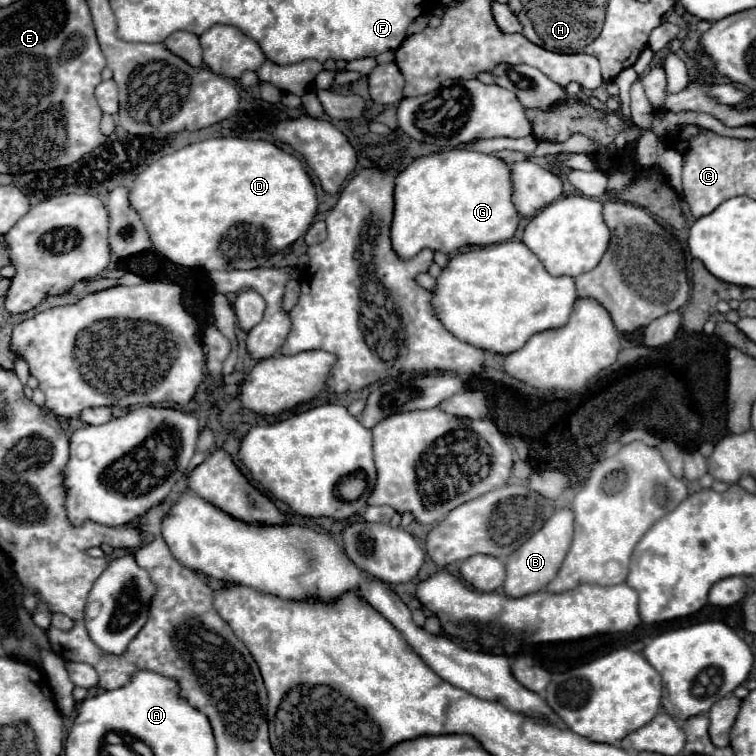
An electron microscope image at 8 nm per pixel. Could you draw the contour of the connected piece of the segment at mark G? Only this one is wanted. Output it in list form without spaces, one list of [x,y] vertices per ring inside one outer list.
[[[445,151],[413,159],[395,177],[395,207],[391,221],[391,247],[399,259],[409,261],[421,249],[453,255],[467,247],[487,247],[513,237],[519,215],[511,205],[509,167],[495,155],[477,151]]]

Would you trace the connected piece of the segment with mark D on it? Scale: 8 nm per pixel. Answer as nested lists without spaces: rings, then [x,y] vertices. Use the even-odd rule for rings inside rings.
[[[217,137],[187,145],[161,157],[137,175],[129,191],[129,207],[141,215],[153,249],[181,267],[235,271],[261,267],[269,257],[295,243],[317,211],[315,187],[301,161],[267,141]]]

